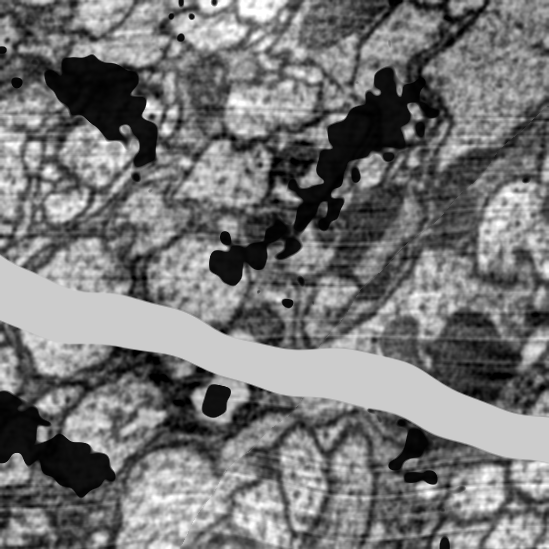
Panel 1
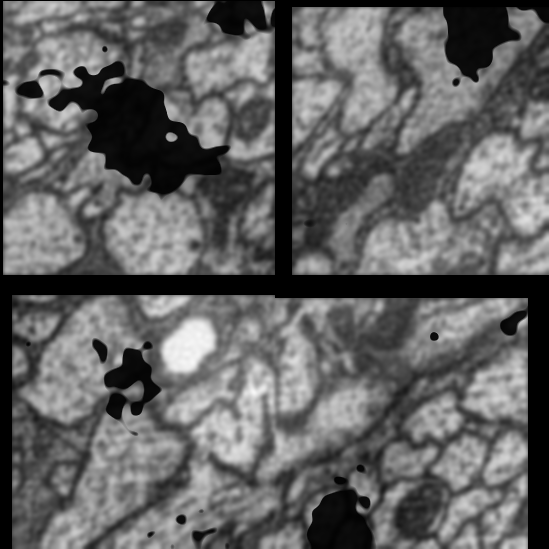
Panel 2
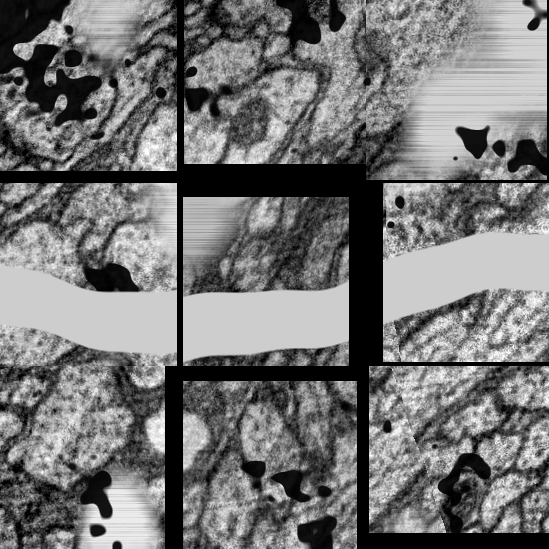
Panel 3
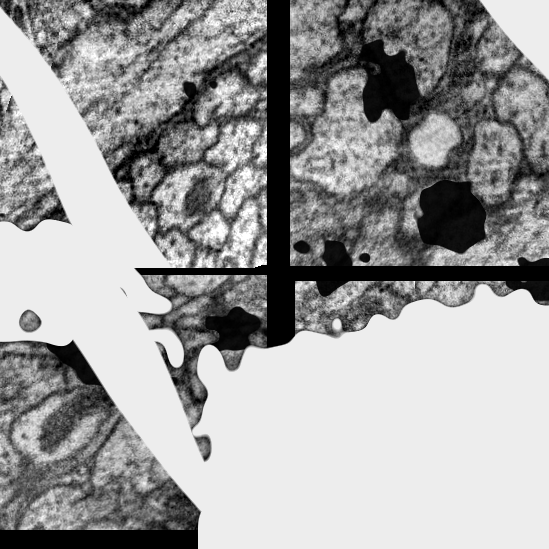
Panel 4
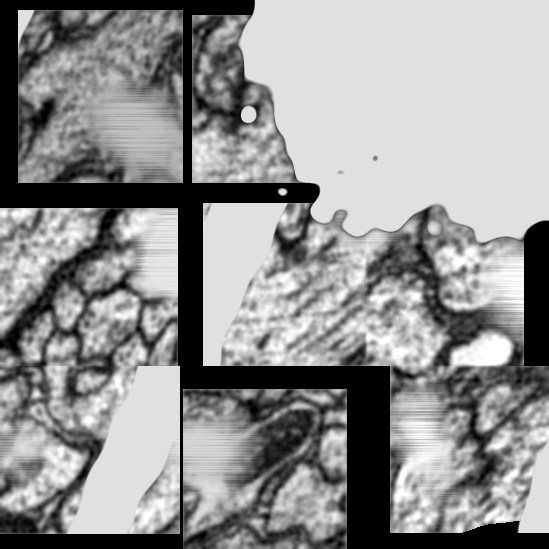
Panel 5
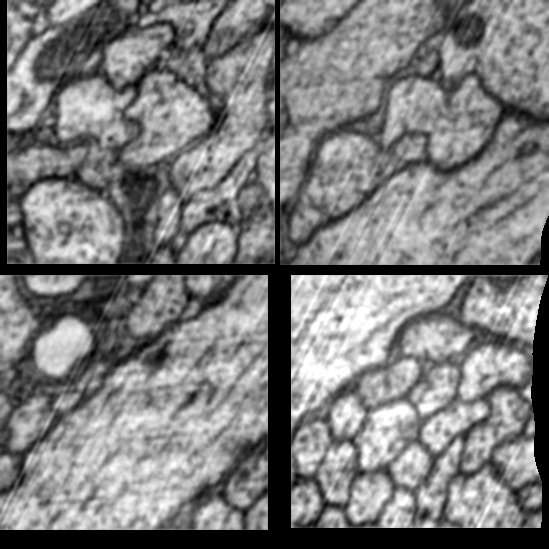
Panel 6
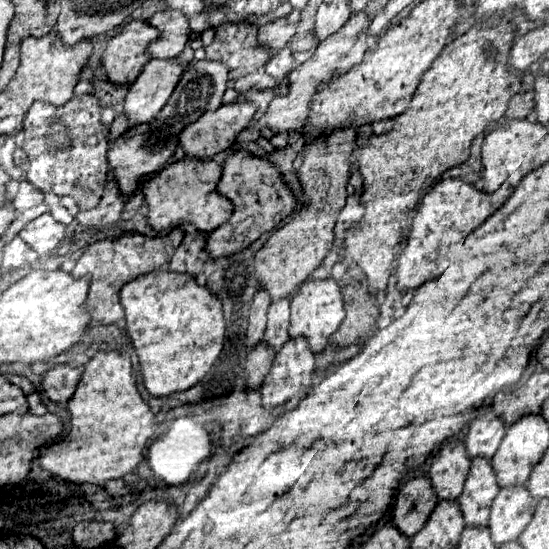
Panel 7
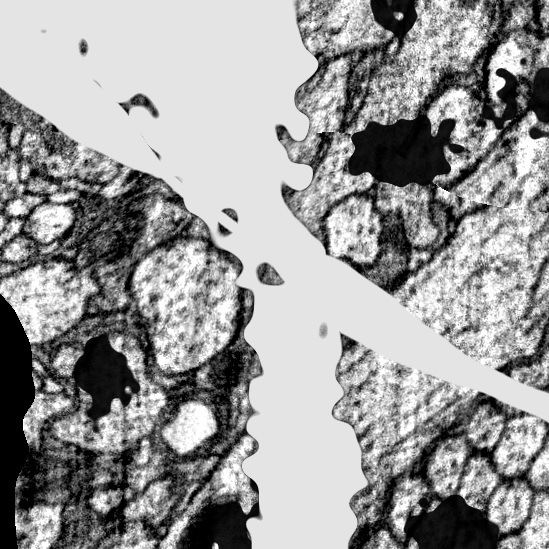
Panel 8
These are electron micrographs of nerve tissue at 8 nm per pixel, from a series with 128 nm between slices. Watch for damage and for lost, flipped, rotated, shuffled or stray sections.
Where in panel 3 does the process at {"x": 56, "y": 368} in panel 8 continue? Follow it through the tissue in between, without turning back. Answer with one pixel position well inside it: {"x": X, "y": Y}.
{"x": 25, "y": 392}

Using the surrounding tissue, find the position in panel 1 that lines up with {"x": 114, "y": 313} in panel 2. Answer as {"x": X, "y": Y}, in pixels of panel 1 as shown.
{"x": 130, "y": 383}

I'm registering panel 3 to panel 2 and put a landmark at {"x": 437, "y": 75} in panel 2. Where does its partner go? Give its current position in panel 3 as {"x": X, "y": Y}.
{"x": 416, "y": 38}

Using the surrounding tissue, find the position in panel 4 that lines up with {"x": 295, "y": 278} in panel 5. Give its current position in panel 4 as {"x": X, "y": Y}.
{"x": 507, "y": 223}

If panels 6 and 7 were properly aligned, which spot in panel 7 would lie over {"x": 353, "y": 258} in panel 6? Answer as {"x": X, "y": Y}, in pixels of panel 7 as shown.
{"x": 486, "y": 277}

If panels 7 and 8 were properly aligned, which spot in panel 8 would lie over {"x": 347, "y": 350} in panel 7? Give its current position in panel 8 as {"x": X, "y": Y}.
{"x": 390, "y": 284}

